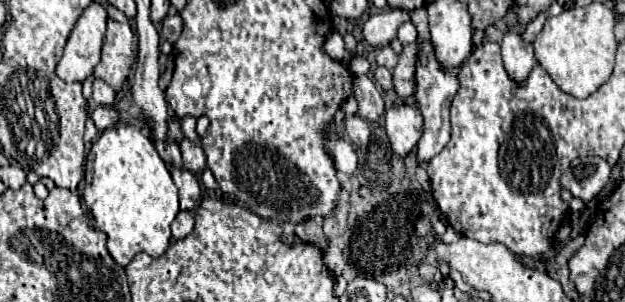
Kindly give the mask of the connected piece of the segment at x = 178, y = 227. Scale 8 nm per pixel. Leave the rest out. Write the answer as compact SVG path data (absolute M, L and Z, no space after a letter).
M180 212L176 216L176 220L172 222L172 236L176 240L180 240L180 238L188 236L192 232L192 228L194 228L194 218L188 212Z

